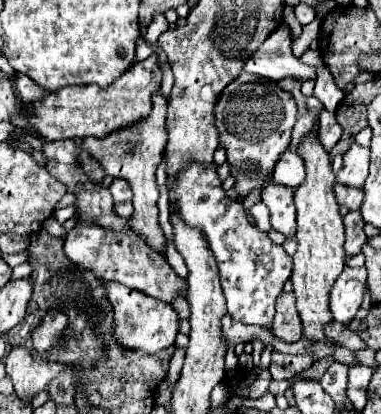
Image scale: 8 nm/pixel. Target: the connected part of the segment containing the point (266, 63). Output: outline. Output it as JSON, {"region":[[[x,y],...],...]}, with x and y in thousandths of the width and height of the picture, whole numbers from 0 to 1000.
{"region":[[[732,60],[732,70],[722,70],[701,89],[690,114],[680,114],[680,123],[669,123],[659,143],[648,143],[648,157],[638,162],[638,171],[690,181],[696,191],[711,191],[711,196],[732,196],[764,181],[790,186],[795,196],[806,186],[822,186],[822,171],[764,128],[766,99],[748,60]]]}

